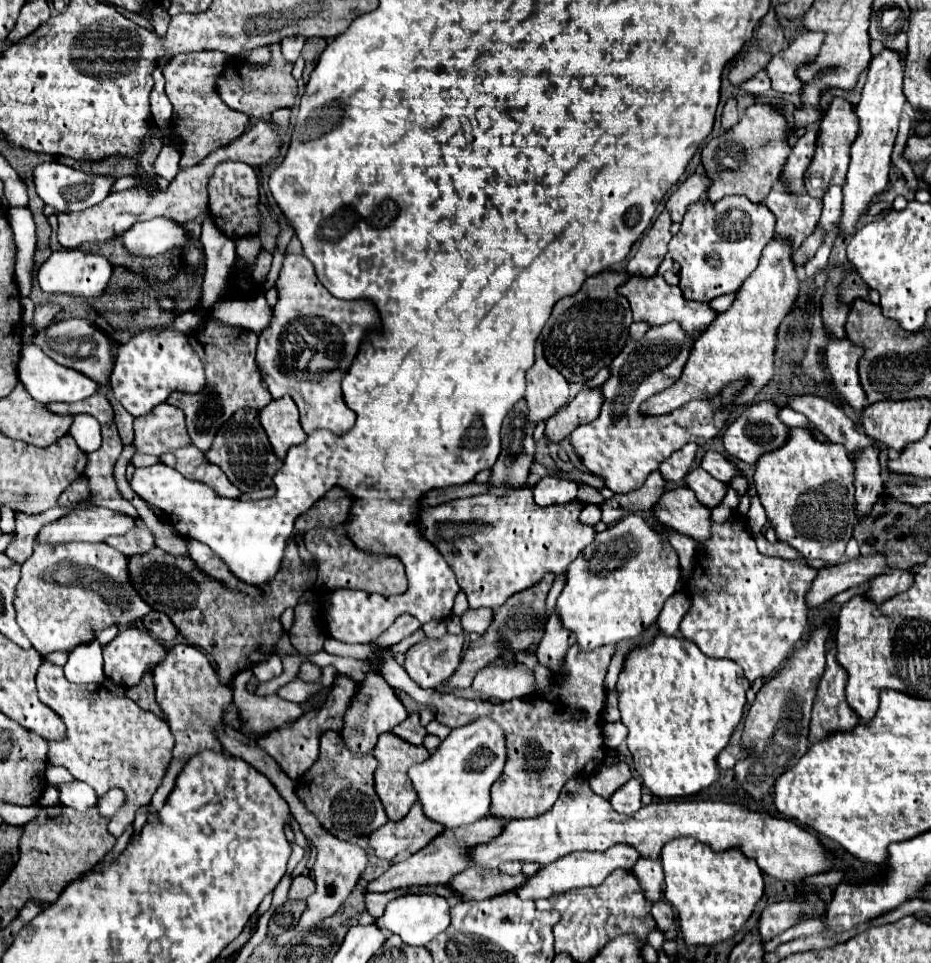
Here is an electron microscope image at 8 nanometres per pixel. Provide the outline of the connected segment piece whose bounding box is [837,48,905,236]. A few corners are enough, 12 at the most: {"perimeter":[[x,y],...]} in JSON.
{"perimeter":[[871,58],[839,236],[887,188],[905,96],[903,58]]}

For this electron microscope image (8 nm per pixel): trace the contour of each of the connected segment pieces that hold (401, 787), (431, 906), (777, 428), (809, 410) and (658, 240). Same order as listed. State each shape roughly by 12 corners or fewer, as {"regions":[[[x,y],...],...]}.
{"regions":[[[385,732],[373,756],[375,792],[389,820],[417,800],[407,776],[429,756],[425,746]],[[401,894],[379,924],[425,946],[449,926],[449,900]],[[771,400],[745,408],[723,434],[725,450],[755,464],[789,430]],[[789,396],[787,408],[805,414],[829,440],[849,454],[879,446],[881,476],[887,478],[887,452],[877,440],[821,396]],[[661,212],[627,262],[629,274],[657,274],[671,240]]]}

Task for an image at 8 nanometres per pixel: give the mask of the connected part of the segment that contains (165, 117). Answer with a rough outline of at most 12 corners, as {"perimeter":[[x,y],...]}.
{"perimeter":[[161,64],[153,66],[155,88],[151,92],[151,112],[165,128],[171,122],[171,102],[163,90]]}

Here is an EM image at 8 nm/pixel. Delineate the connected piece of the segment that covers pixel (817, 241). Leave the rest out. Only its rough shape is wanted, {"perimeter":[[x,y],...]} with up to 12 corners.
{"perimeter":[[815,226],[813,234],[791,254],[793,264],[805,266],[819,250],[825,232]]}

